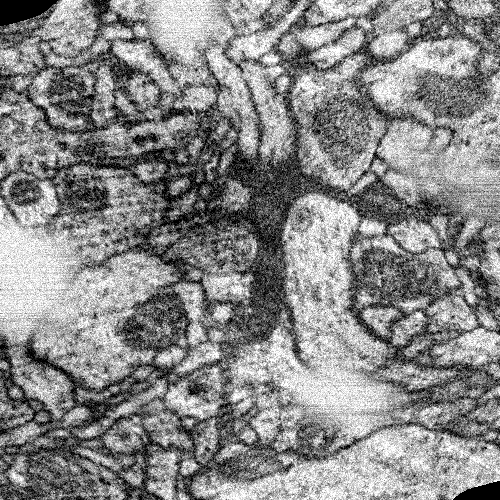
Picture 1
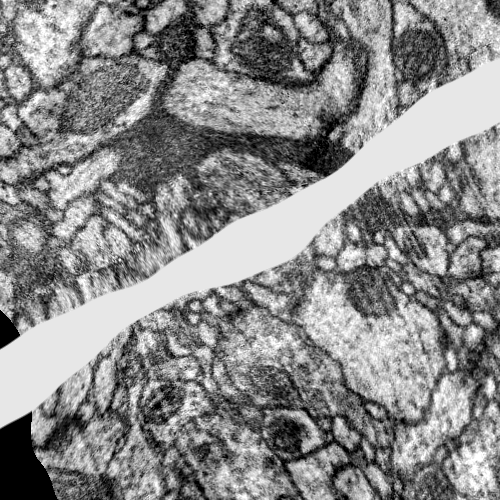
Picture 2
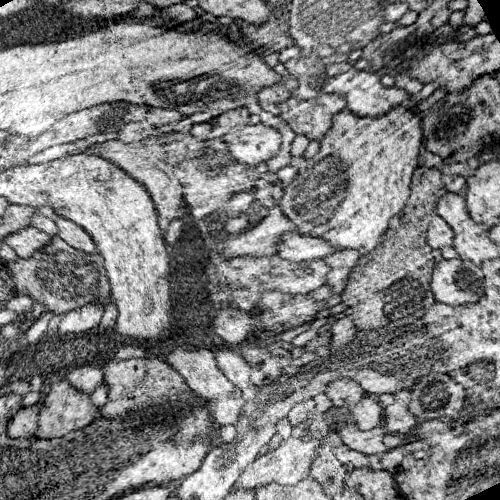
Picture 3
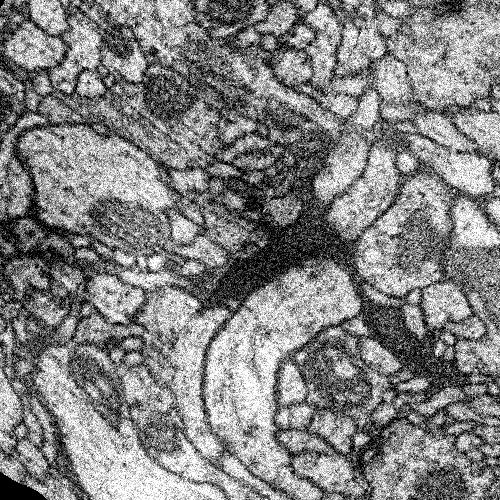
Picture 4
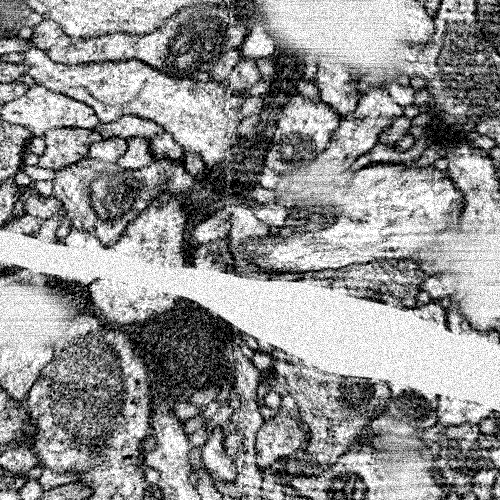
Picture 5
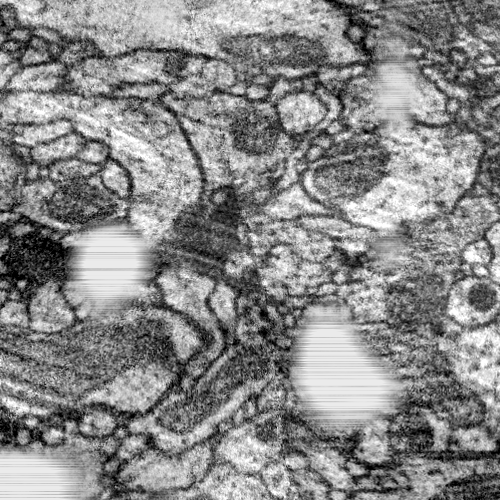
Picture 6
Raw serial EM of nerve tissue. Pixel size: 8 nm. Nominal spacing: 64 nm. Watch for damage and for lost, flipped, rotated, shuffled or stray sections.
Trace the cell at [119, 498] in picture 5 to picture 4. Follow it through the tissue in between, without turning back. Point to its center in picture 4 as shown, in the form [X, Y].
[397, 253]

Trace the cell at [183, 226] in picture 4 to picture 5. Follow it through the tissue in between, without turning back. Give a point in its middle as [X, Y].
[274, 214]

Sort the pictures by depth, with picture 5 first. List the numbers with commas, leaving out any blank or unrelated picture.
5, 2, 1, 4, 3, 6

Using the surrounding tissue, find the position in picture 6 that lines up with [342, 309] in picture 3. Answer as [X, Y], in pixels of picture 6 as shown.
[341, 291]

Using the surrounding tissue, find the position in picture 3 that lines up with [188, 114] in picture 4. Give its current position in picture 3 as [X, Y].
[380, 312]

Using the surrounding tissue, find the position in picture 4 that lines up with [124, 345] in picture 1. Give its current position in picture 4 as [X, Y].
[97, 213]

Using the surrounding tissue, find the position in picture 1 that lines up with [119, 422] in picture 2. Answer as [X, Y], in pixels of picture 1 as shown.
[73, 52]

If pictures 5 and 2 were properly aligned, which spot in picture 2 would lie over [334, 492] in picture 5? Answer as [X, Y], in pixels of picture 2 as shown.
[161, 391]

